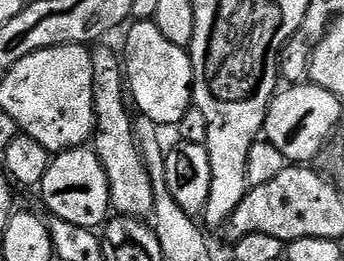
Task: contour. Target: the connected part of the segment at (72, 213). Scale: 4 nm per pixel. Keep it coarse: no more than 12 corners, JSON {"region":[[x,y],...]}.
{"region":[[95,150],[53,158],[38,194],[49,216],[100,229],[112,198]]}

